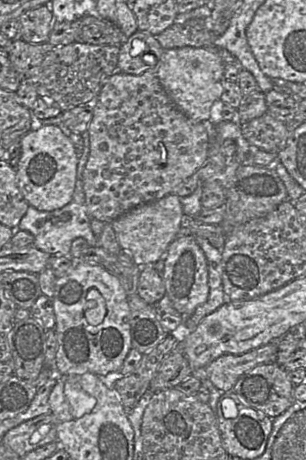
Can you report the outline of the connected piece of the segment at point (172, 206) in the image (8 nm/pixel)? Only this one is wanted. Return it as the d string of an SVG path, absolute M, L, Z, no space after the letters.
M170 193L163 198L139 205L111 222L122 250L127 251L134 263L142 268L153 266L166 254L169 245L179 235L183 221L180 197Z

